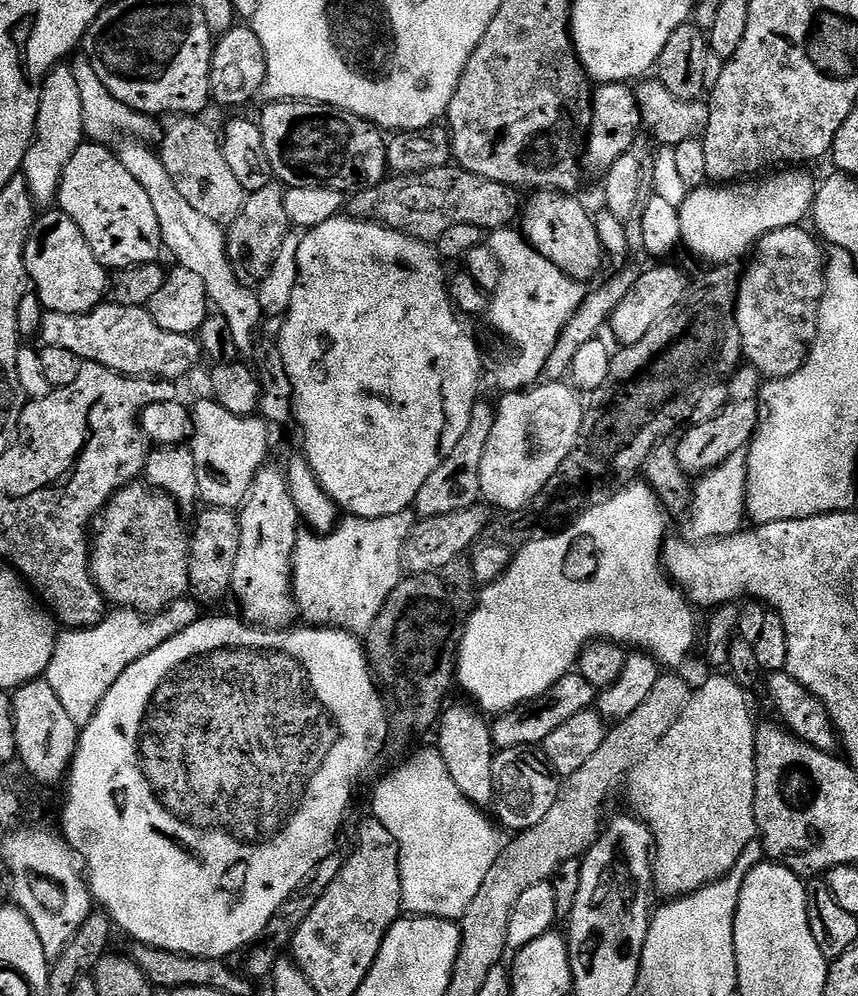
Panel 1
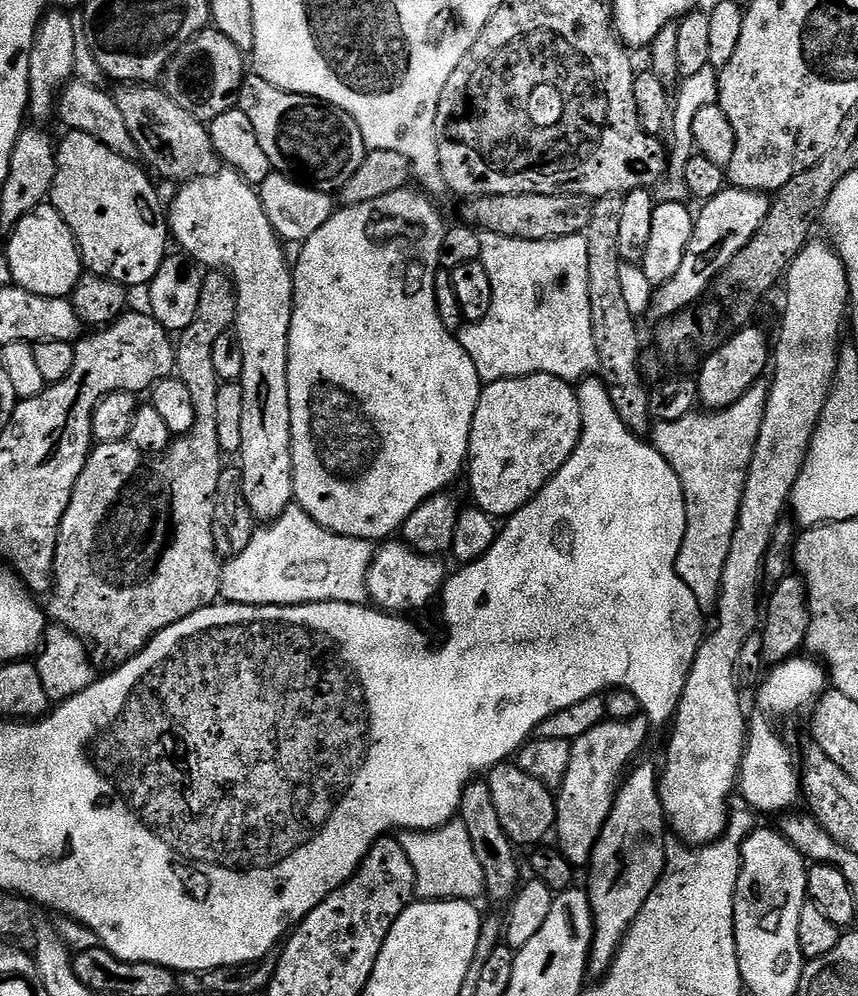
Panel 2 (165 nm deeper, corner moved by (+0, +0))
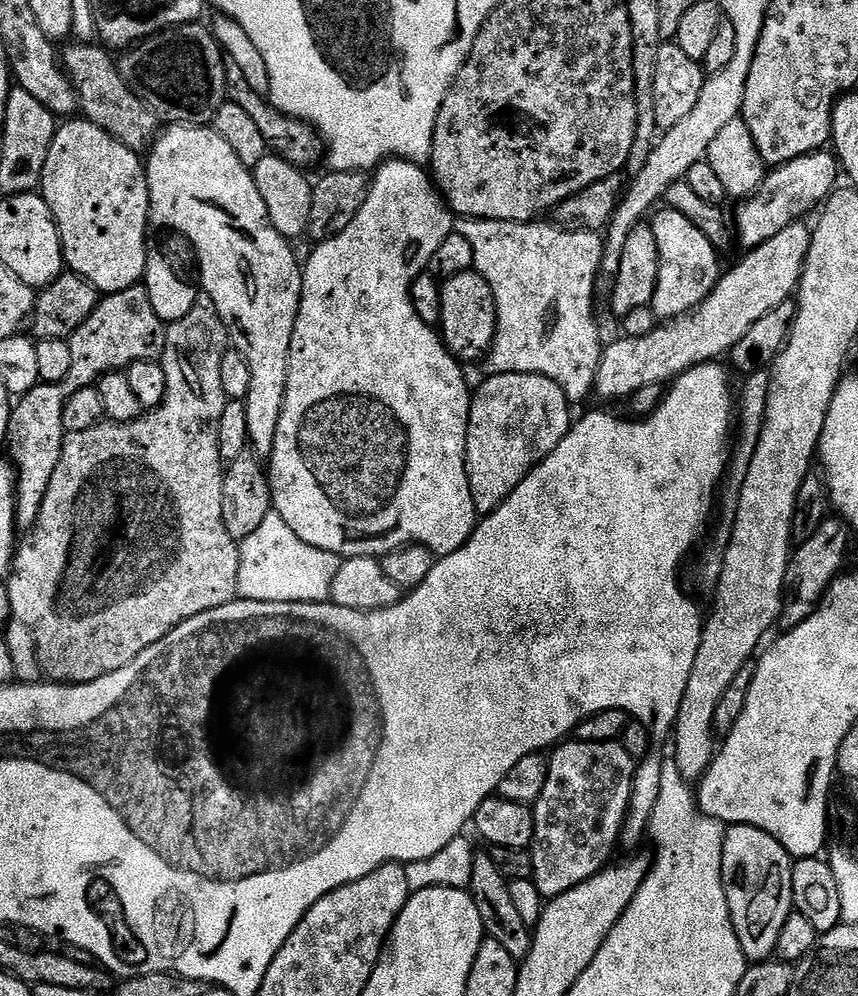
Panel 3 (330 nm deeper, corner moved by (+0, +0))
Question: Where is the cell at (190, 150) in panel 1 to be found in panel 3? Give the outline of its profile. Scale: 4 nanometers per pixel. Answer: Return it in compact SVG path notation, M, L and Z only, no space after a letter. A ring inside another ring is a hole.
M79 42L69 43L68 46L68 49L63 49L62 64L76 86L79 111L92 124L105 128L114 139L122 142L130 151L143 153L144 140L151 141L158 132L156 113L136 95L132 85L124 81L119 67L114 63L113 53L107 47L99 43Z

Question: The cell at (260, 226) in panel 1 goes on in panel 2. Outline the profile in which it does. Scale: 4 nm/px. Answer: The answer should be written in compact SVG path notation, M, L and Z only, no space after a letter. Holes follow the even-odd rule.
M212 270L204 276L202 282L202 294L198 298L198 314L194 314L194 322L185 332L179 333L176 345L176 372L178 379L184 383L186 390L192 399L196 420L189 432L177 435L164 452L159 455L145 455L129 442L117 442L115 444L97 443L92 451L88 453L82 474L78 474L78 482L70 494L70 504L66 506L66 512L62 514L62 522L58 526L58 542L54 554L54 566L52 567L52 579L54 581L54 595L49 604L46 604L46 612L52 616L57 625L61 628L68 628L76 636L84 641L94 657L95 663L112 664L108 666L119 666L124 661L135 656L149 642L152 637L158 635L162 630L174 626L174 622L182 622L190 614L194 614L203 608L209 608L211 604L221 599L220 595L220 571L222 557L216 552L214 538L211 532L211 523L214 522L215 498L218 492L219 474L222 469L222 453L218 446L218 425L214 418L214 409L221 380L214 374L214 342L222 338L222 334L229 331L236 322L236 289L229 277L219 270Z

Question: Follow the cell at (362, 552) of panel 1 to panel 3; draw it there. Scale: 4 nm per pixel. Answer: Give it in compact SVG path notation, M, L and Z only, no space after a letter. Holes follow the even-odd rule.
M275 510L266 514L262 526L254 534L239 541L240 566L238 570L237 595L243 600L274 601L294 603L325 603L329 598L330 586L333 585L334 575L340 569L342 560L326 550L318 550L318 546L310 546L310 542L302 542L286 522L282 522Z

